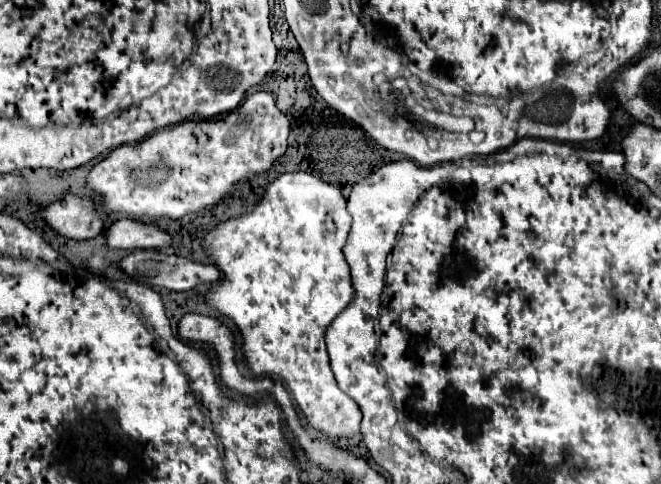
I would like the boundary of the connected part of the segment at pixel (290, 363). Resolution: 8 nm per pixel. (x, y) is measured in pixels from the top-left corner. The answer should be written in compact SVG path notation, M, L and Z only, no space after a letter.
M293 172L281 174L275 182L271 182L253 212L219 224L205 236L203 242L205 252L209 252L223 272L223 280L207 292L207 300L215 310L233 318L239 326L249 368L255 376L267 374L271 378L281 378L307 420L327 438L353 436L359 432L361 424L359 406L337 388L323 340L329 322L353 298L349 266L343 258L349 228L351 214L347 212L341 190L311 174Z

